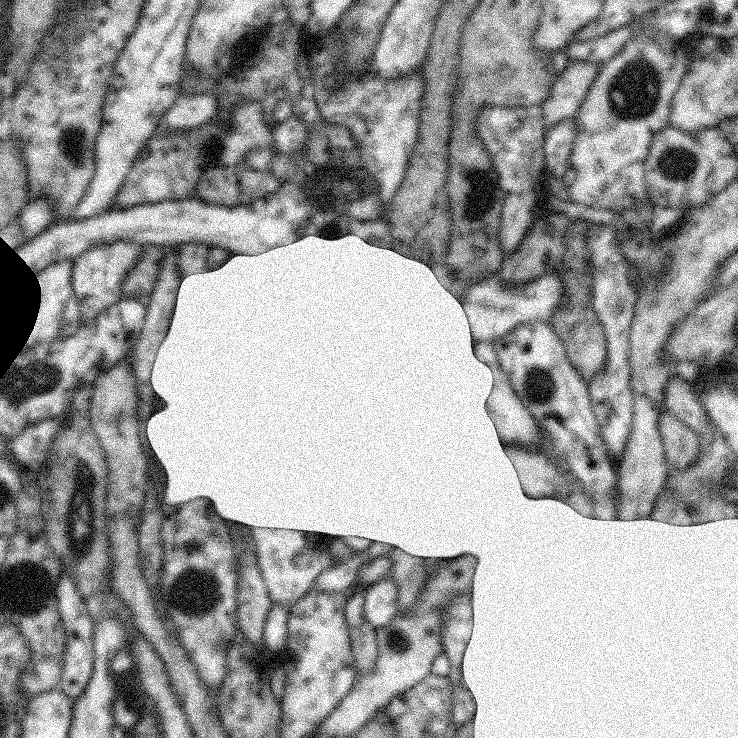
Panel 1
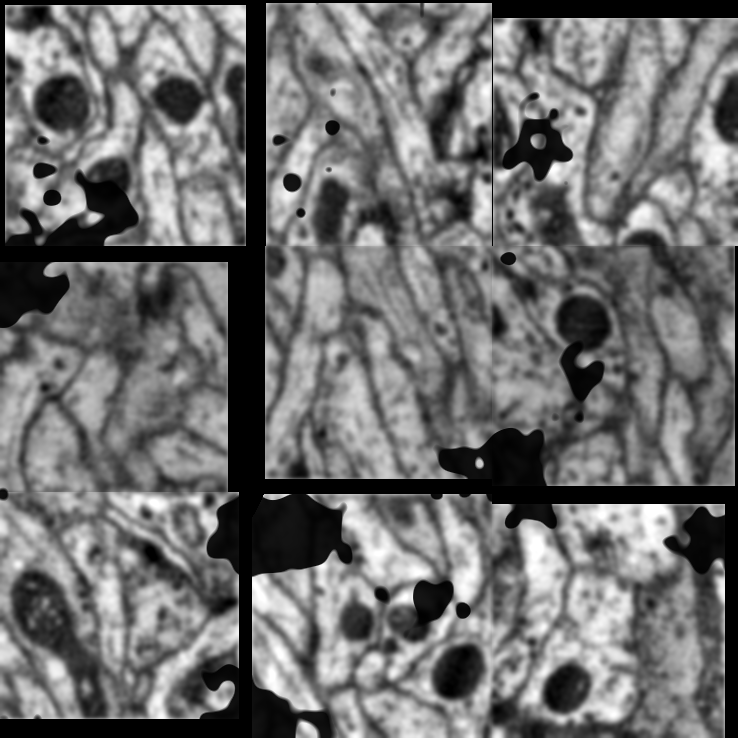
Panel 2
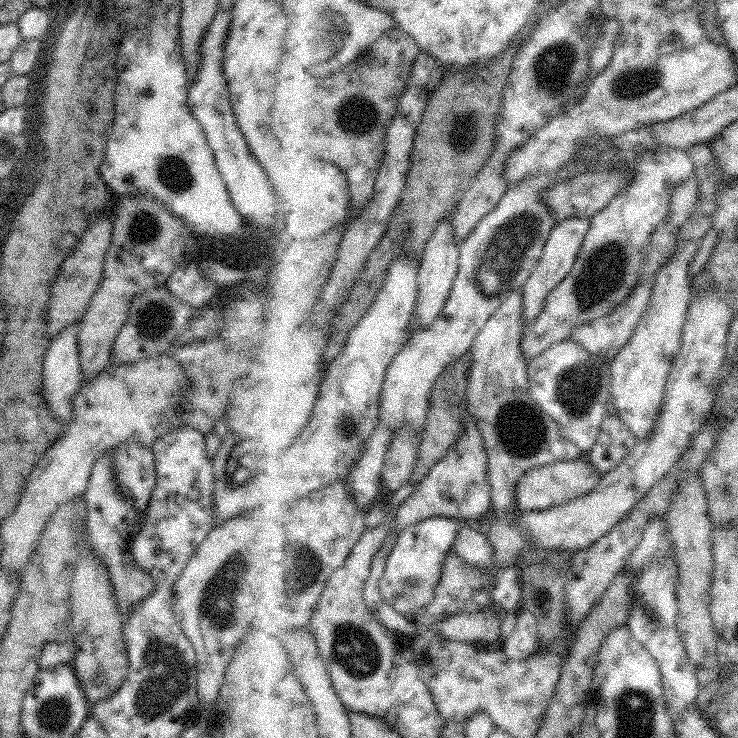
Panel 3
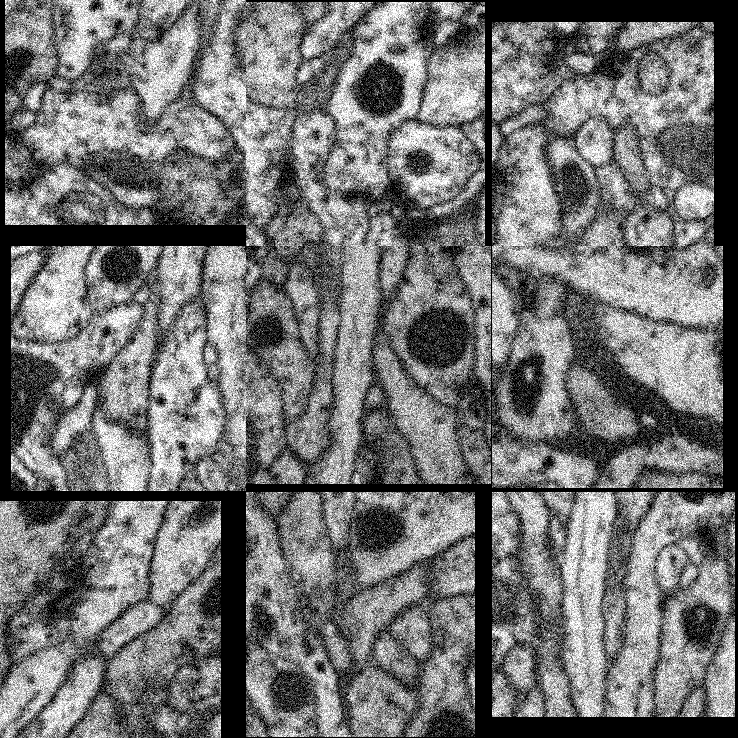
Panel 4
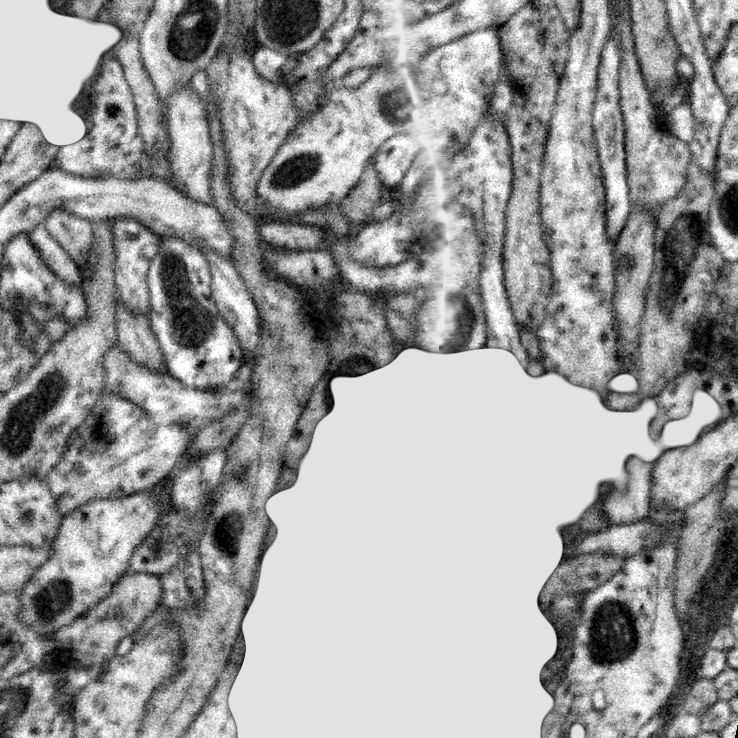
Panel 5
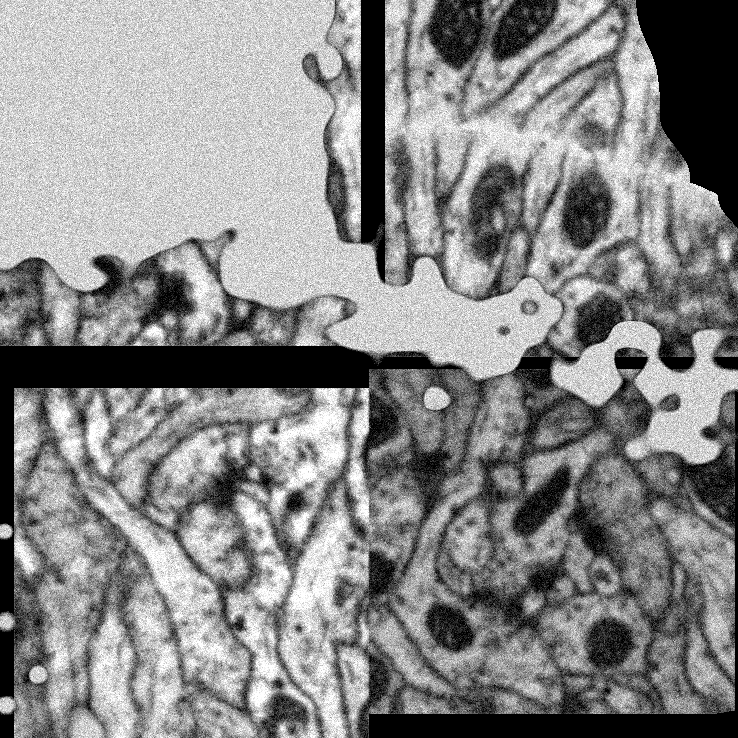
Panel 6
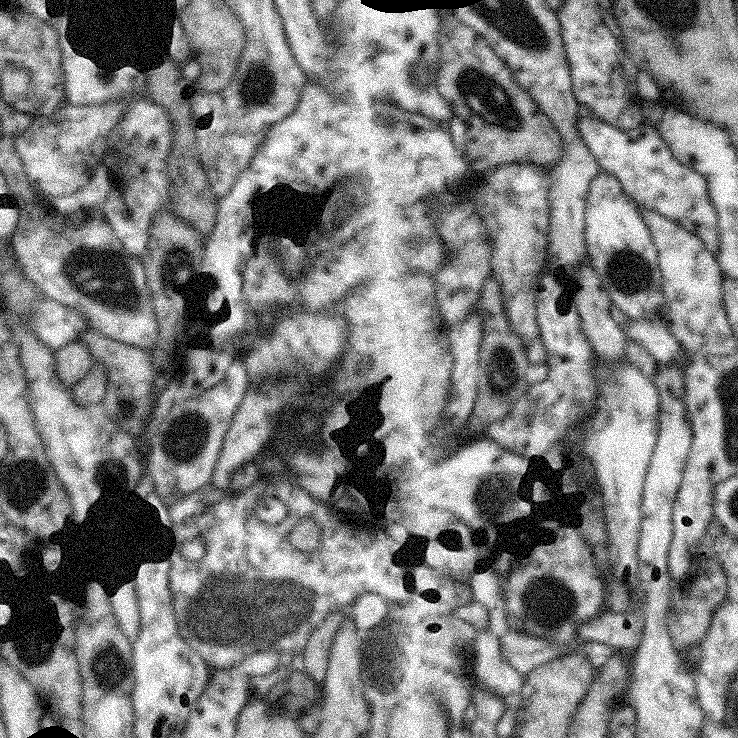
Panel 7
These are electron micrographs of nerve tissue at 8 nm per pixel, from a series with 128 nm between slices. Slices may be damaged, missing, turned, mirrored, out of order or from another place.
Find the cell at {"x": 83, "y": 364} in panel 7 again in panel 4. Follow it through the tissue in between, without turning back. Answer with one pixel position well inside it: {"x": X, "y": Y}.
{"x": 412, "y": 628}

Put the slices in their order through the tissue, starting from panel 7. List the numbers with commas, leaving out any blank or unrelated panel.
7, 4, 1, 5, 6, 3, 2

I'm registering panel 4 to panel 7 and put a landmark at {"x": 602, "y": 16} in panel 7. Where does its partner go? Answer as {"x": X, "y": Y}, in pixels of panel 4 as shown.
{"x": 111, "y": 508}

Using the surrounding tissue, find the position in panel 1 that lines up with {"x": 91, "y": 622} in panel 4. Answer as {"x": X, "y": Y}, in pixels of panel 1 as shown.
{"x": 116, "y": 121}

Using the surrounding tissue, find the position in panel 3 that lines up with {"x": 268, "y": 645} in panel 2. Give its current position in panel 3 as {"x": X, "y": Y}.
{"x": 717, "y": 422}

